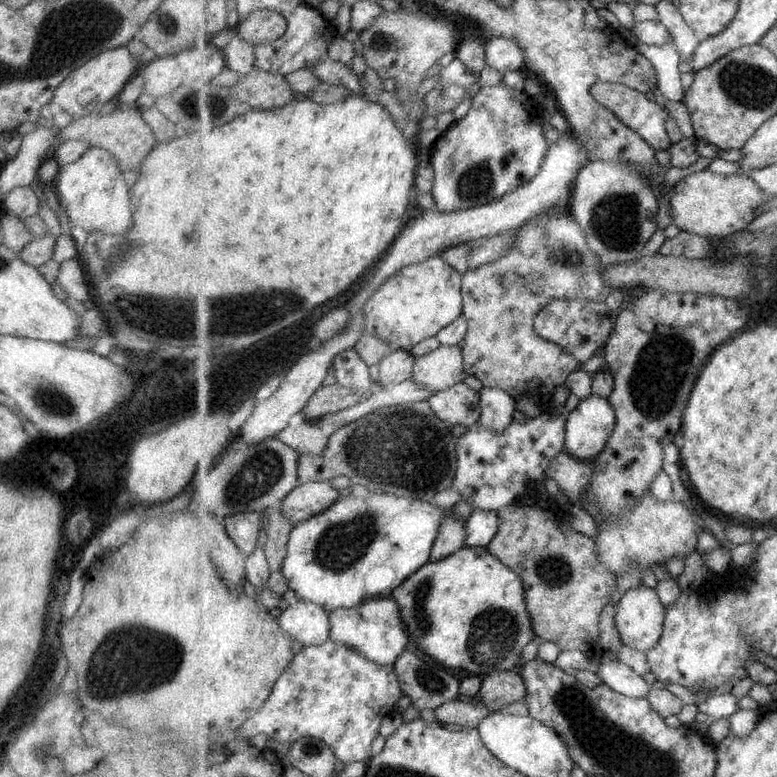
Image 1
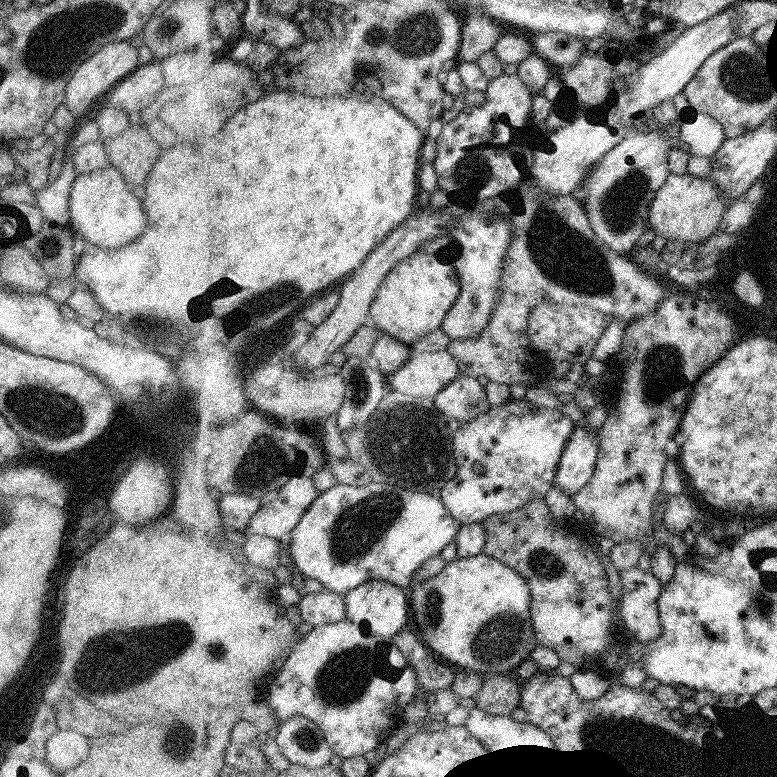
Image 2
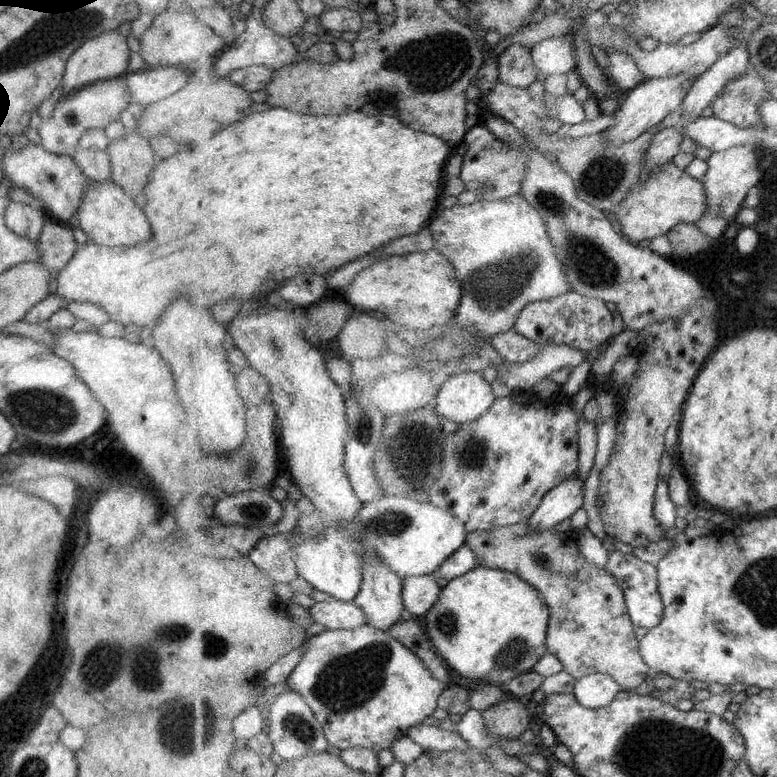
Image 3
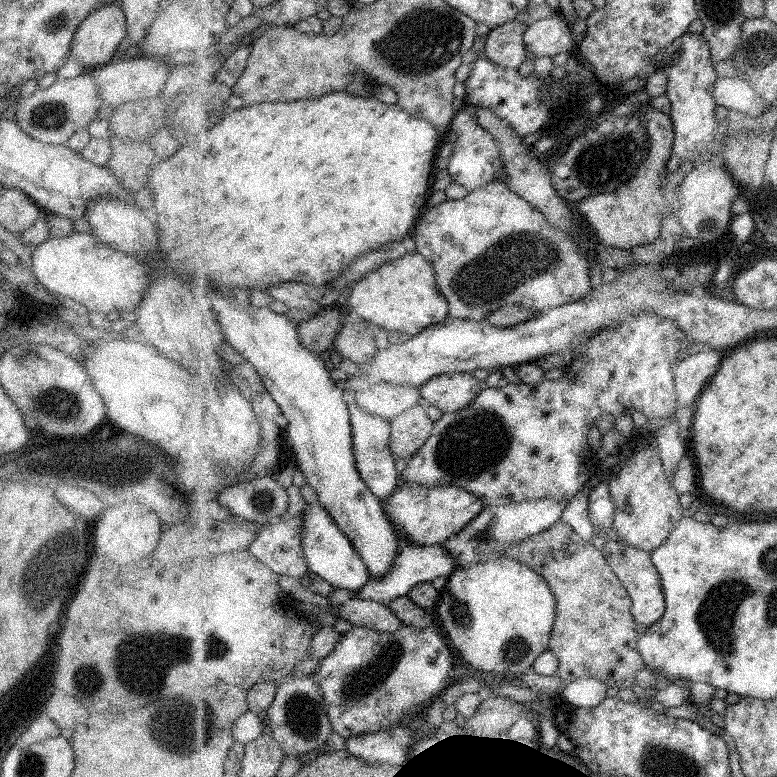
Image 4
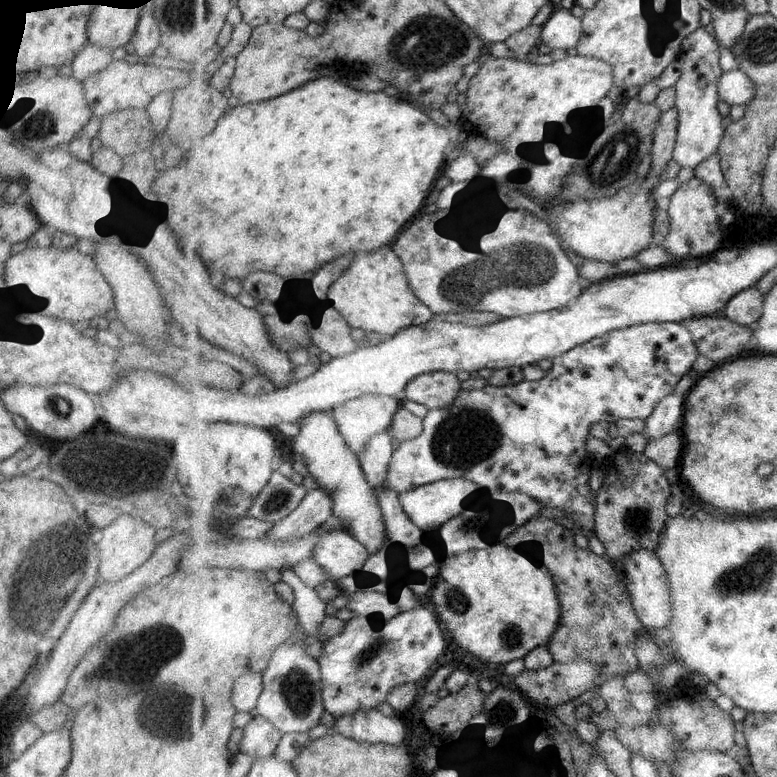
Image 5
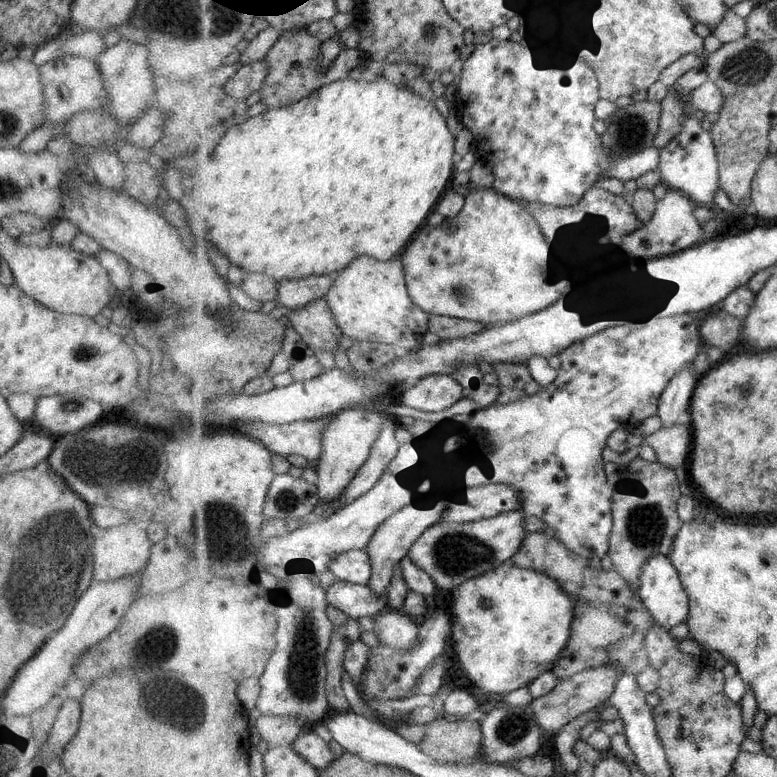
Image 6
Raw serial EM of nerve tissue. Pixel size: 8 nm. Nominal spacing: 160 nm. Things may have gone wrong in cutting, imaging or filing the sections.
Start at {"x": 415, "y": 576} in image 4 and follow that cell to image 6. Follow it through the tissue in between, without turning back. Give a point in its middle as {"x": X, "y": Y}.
{"x": 356, "y": 601}

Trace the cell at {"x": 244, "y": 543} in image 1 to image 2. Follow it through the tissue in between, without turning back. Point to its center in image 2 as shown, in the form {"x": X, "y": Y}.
{"x": 238, "y": 510}

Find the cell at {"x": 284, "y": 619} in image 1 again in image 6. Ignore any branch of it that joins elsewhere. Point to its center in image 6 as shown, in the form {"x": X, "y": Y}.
{"x": 401, "y": 631}

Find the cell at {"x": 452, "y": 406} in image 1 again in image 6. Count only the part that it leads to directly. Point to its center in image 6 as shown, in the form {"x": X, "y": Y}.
{"x": 437, "y": 392}

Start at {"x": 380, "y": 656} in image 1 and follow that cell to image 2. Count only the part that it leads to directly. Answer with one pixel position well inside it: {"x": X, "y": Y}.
{"x": 384, "y": 609}

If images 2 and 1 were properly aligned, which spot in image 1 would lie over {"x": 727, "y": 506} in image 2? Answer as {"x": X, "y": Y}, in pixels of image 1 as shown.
{"x": 729, "y": 514}

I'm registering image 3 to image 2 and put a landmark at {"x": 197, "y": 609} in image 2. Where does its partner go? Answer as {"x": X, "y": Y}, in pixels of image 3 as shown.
{"x": 194, "y": 608}

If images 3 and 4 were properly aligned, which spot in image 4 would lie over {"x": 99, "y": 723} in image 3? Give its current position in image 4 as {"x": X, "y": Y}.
{"x": 94, "y": 724}

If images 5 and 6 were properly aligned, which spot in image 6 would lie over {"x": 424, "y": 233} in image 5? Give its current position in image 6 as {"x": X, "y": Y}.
{"x": 428, "y": 237}

